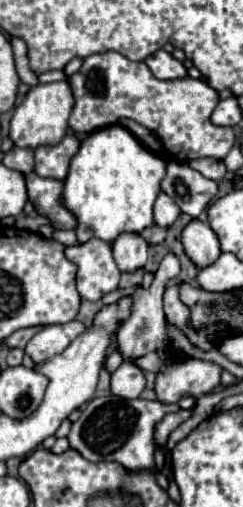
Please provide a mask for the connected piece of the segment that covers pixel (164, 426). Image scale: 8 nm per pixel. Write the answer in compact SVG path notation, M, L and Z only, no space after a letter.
M181 408L179 412L171 412L171 414L167 414L167 416L157 424L157 428L155 428L155 442L165 446L169 432L175 430L175 428L177 428L181 422L185 422L187 418L191 418L193 412L195 412L195 408L189 408L189 410L183 410L183 408Z

